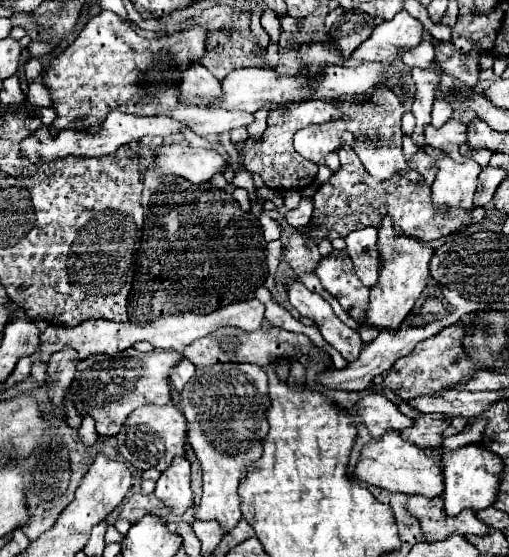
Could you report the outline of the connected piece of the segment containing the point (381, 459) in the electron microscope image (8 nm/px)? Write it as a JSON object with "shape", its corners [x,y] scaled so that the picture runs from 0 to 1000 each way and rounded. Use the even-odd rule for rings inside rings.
{"shape":[[[766,774],[758,777],[758,785],[715,803],[711,820],[699,835],[699,856],[707,864],[719,864],[723,871],[758,882],[778,882],[794,889],[833,889],[841,896],[853,896],[872,882],[864,806],[825,806],[806,792],[790,788],[782,774]]]}

